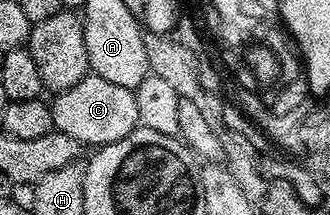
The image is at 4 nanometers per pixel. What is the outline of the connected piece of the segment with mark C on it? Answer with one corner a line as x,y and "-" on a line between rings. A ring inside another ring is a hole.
89,74
69,90
58,93
50,101
53,126
56,132
69,134
81,146
112,144
133,129
140,127
137,98
132,89
105,82
105,78

